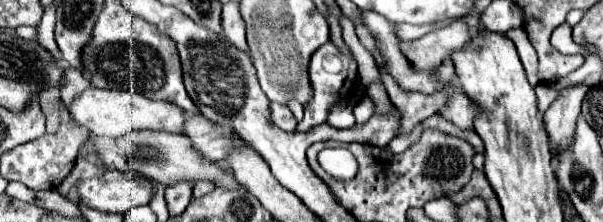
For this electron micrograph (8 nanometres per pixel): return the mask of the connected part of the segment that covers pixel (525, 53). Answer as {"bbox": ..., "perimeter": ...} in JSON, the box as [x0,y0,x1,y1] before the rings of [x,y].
{"bbox":[505,27,540,87],"perimeter":[[[517,27],[517,29],[511,29],[505,33],[517,47],[517,53],[521,57],[521,63],[525,69],[527,79],[529,83],[536,87],[540,81],[538,78],[538,57],[535,47],[531,45],[527,33],[523,33],[523,27]]]}

